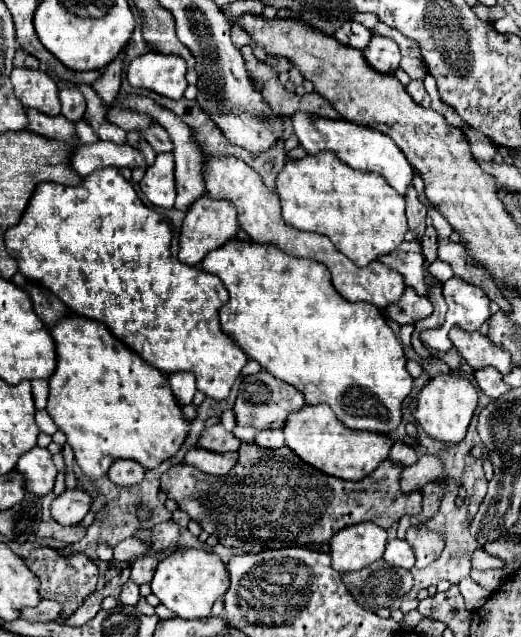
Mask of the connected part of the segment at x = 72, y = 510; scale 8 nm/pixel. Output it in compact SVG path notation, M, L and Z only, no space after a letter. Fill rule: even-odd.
M82 488L64 490L52 502L52 518L64 526L80 524L90 508L92 508L92 496L86 490Z

